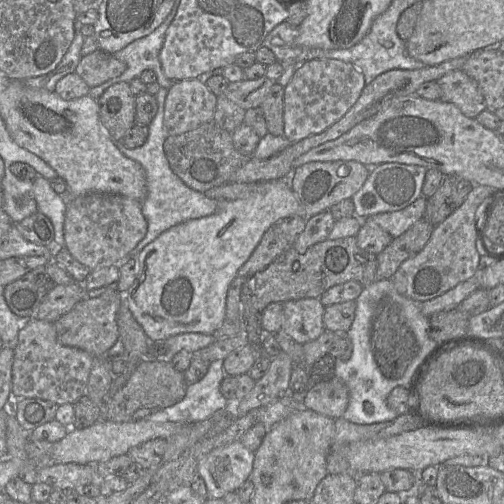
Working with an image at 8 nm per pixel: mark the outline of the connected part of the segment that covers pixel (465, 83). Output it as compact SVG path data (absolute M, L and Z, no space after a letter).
M462 69L442 76L437 83L441 88L441 99L454 104L468 118L476 118L486 110L478 83Z

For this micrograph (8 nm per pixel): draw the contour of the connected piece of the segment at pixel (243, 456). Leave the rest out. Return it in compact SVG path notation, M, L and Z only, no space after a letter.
M239 440L218 447L205 455L198 464L197 474L206 484L208 496L222 498L229 492L237 491L250 478L255 452L247 449Z

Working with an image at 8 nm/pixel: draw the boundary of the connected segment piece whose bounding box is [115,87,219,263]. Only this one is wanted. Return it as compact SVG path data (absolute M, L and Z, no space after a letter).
M161 87L155 95L158 102L158 110L148 125L149 134L146 142L137 148L127 148L122 141L115 141L119 151L128 158L141 164L146 172L147 194L142 201L142 213L147 221L147 232L137 246L123 259L123 263L129 259L137 258L140 251L160 234L182 222L197 219L213 214L219 206L219 201L207 197L204 193L188 187L171 169L164 152L164 142L168 133L164 126L164 105L168 89Z

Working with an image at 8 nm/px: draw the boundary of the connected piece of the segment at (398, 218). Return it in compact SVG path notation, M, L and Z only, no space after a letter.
M420 197L401 210L371 215L362 219L363 223L374 223L388 232L392 238L396 238L424 218L427 206L426 199Z

